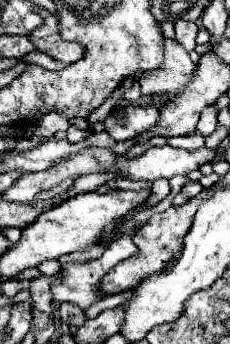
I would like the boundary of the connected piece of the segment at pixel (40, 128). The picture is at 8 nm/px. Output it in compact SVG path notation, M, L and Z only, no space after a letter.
M50 112L50 114L46 114L38 124L36 124L36 128L34 128L34 132L32 132L32 136L28 138L30 142L32 142L32 146L36 148L36 146L40 146L40 142L42 140L46 140L46 138L52 138L58 130L68 130L68 118L64 118L64 116L60 116L60 114L56 114L56 112Z

